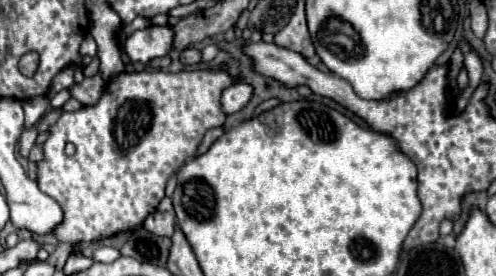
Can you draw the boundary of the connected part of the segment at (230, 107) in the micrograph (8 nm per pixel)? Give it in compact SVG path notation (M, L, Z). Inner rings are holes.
M236 82L236 84L232 84L230 88L226 88L226 90L222 92L222 100L220 100L222 112L224 112L224 114L234 114L234 112L238 112L238 110L242 110L242 108L248 104L250 98L252 98L252 88L250 88L248 84Z

